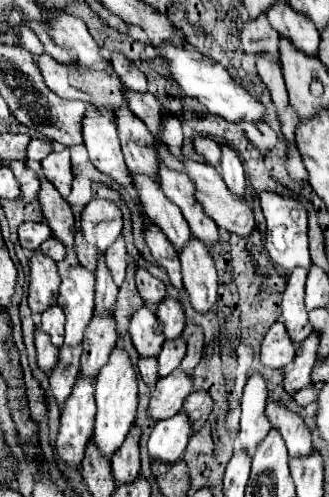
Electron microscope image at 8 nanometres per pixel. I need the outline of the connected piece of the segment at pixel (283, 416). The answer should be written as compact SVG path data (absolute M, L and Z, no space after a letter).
M269 399L267 401L267 417L273 423L273 427L279 429L279 433L283 435L291 457L305 457L311 453L311 449L313 449L311 431L305 425L301 415L289 411L283 403Z

